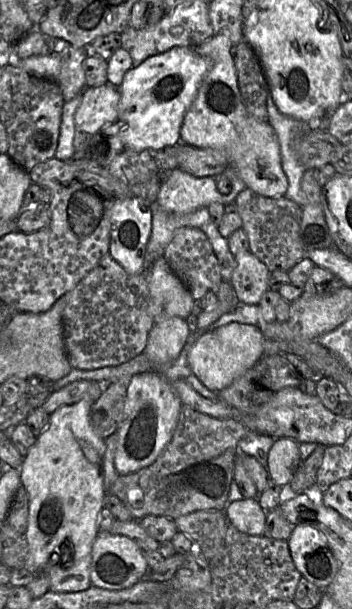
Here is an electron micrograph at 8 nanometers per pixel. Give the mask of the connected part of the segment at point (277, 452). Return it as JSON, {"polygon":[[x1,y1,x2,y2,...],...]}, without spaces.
{"polygon":[[278,438,268,453,268,476,275,484,287,487,302,460,299,443,291,438]]}

